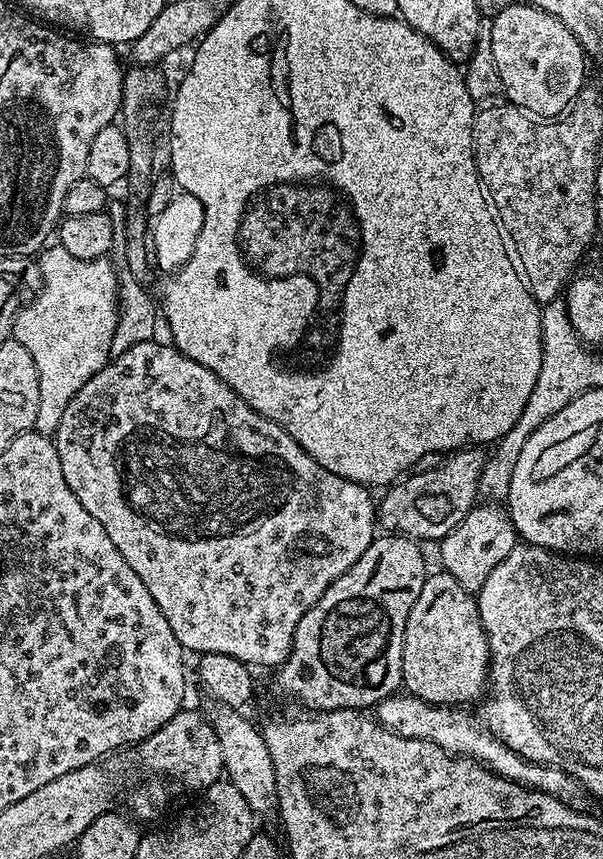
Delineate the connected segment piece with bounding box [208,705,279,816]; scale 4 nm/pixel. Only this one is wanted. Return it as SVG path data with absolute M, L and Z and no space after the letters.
M219 705L214 710L213 713L209 713L208 717L221 743L225 777L242 794L242 798L246 799L252 812L255 812L258 816L263 816L263 814L268 814L271 811L273 813L279 807L277 802L277 779L274 777L273 758L270 756L270 750L266 746L263 733L258 726L256 728L250 721L246 720L243 717L244 714L237 709Z

